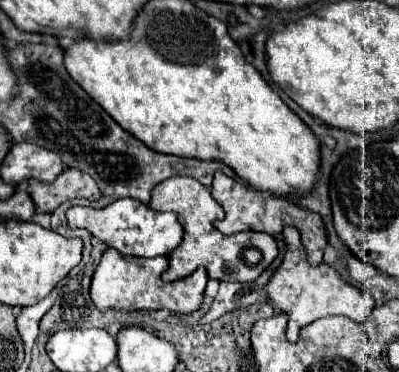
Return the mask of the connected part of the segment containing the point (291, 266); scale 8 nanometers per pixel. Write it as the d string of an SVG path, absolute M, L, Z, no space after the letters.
M285 227L283 235L287 243L287 253L281 267L267 283L267 295L275 307L279 307L283 313L289 315L287 339L293 343L299 341L301 327L327 315L341 315L353 319L355 323L365 323L369 319L369 313L373 313L375 309L375 299L369 293L361 291L359 287L347 283L331 265L327 263L309 265L305 247L301 245L299 231L295 227Z

